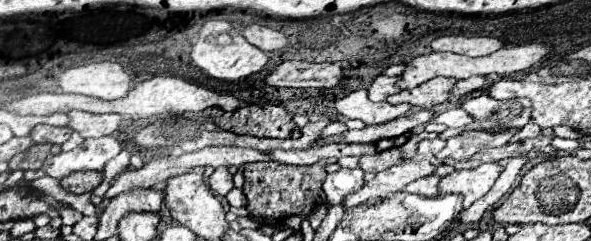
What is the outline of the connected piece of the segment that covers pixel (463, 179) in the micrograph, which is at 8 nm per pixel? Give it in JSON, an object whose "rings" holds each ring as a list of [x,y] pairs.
{"rings":[[[498,162],[480,164],[478,168],[472,168],[472,170],[454,170],[452,174],[448,174],[446,178],[440,180],[438,190],[440,190],[440,194],[448,194],[448,192],[462,194],[464,208],[468,208],[468,206],[472,206],[472,202],[482,198],[494,186],[494,182],[502,170],[504,168]]]}

